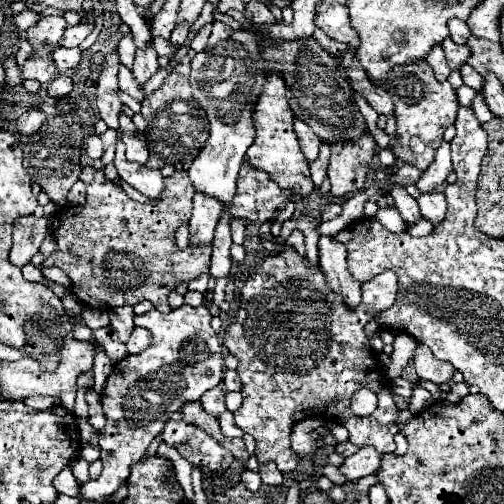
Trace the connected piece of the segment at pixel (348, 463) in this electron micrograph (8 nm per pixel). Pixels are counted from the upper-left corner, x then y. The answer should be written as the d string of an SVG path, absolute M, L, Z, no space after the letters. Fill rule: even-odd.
M366 446L360 448L356 454L348 456L340 466L340 472L346 476L348 482L356 482L368 474L374 474L378 470L378 464L380 464L380 454L374 448Z

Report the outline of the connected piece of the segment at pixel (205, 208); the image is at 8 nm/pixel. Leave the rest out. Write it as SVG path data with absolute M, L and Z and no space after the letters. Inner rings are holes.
M194 196L194 210L190 218L190 240L194 246L210 244L218 216L222 214L222 204L210 200L208 196Z

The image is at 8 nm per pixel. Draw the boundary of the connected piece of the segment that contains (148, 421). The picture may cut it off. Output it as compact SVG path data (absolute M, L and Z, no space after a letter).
M184 304L176 310L172 310L170 314L150 310L148 314L136 316L136 326L152 332L152 343L138 356L126 356L124 360L114 364L114 370L112 370L110 378L106 380L106 388L102 392L106 426L100 436L100 460L104 464L104 470L98 480L86 482L80 486L82 500L110 498L126 482L130 466L146 454L152 440L162 432L164 424L170 420L170 414L178 412L186 402L196 402L206 390L210 390L222 382L224 356L222 356L222 346L210 326L210 320L212 320L212 314L210 314L208 306L204 306L204 304L198 308Z

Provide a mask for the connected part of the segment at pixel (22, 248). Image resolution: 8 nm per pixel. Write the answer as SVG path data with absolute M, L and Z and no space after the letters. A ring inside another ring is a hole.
M36 216L18 218L14 222L10 262L16 266L28 264L48 234L50 234L50 226L46 218L36 218Z

